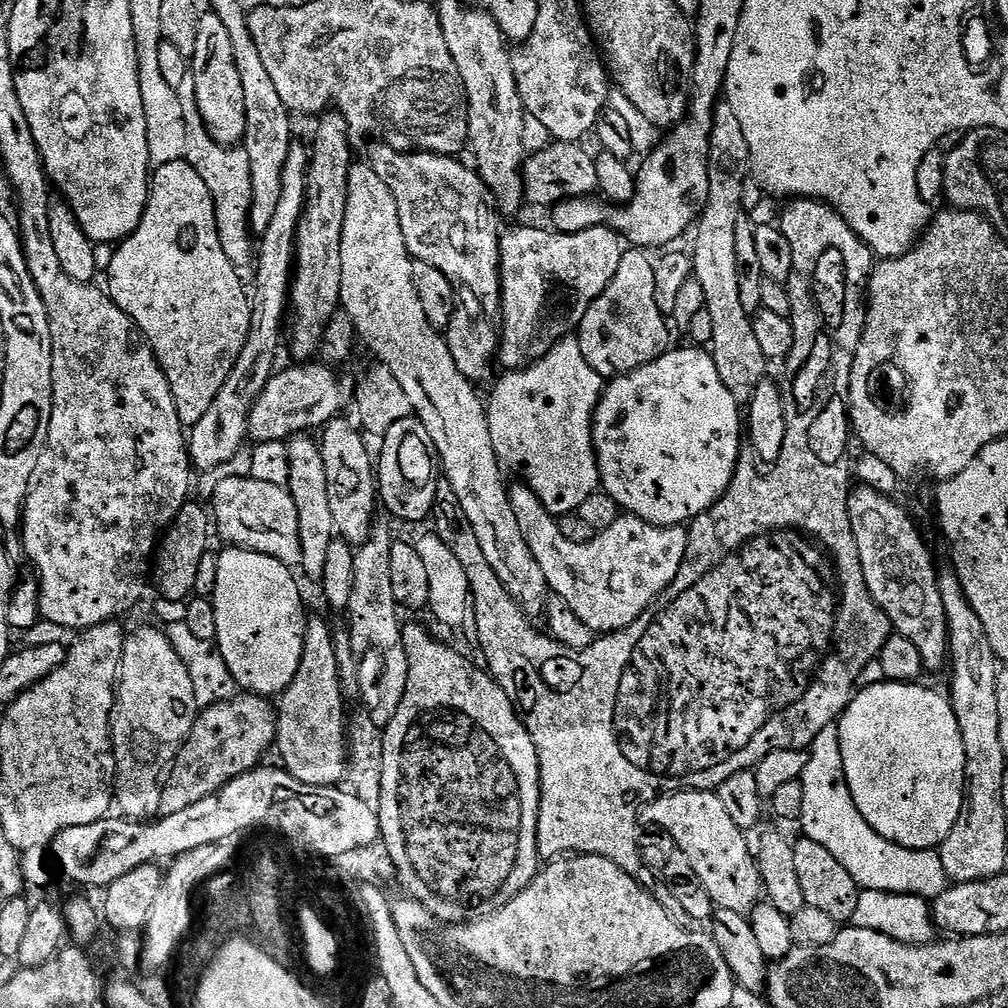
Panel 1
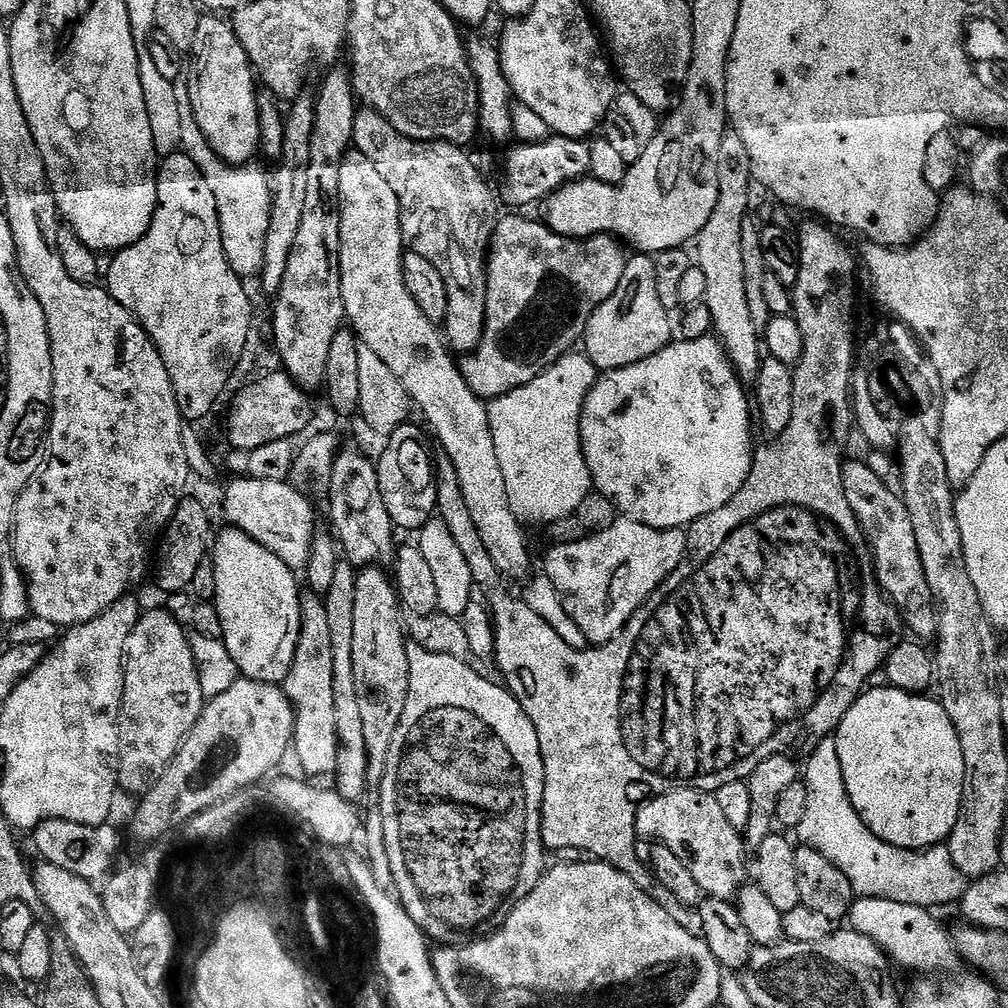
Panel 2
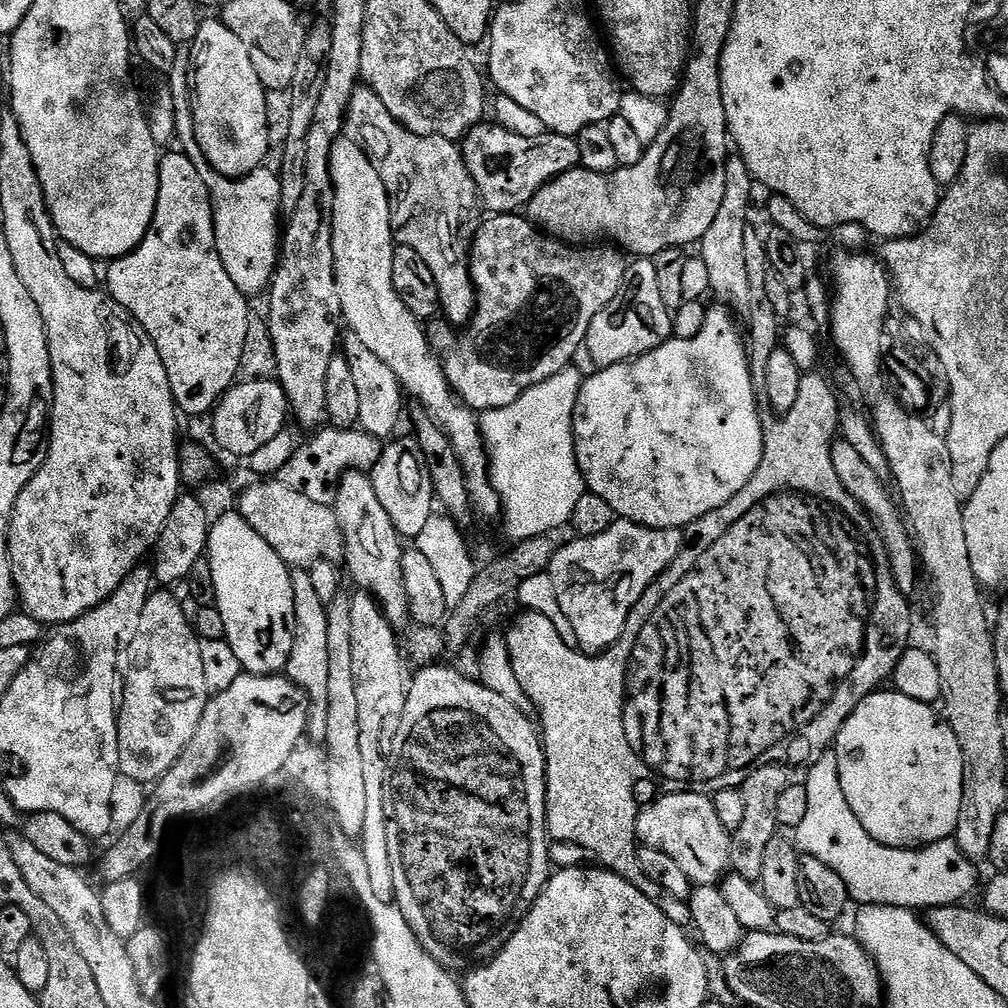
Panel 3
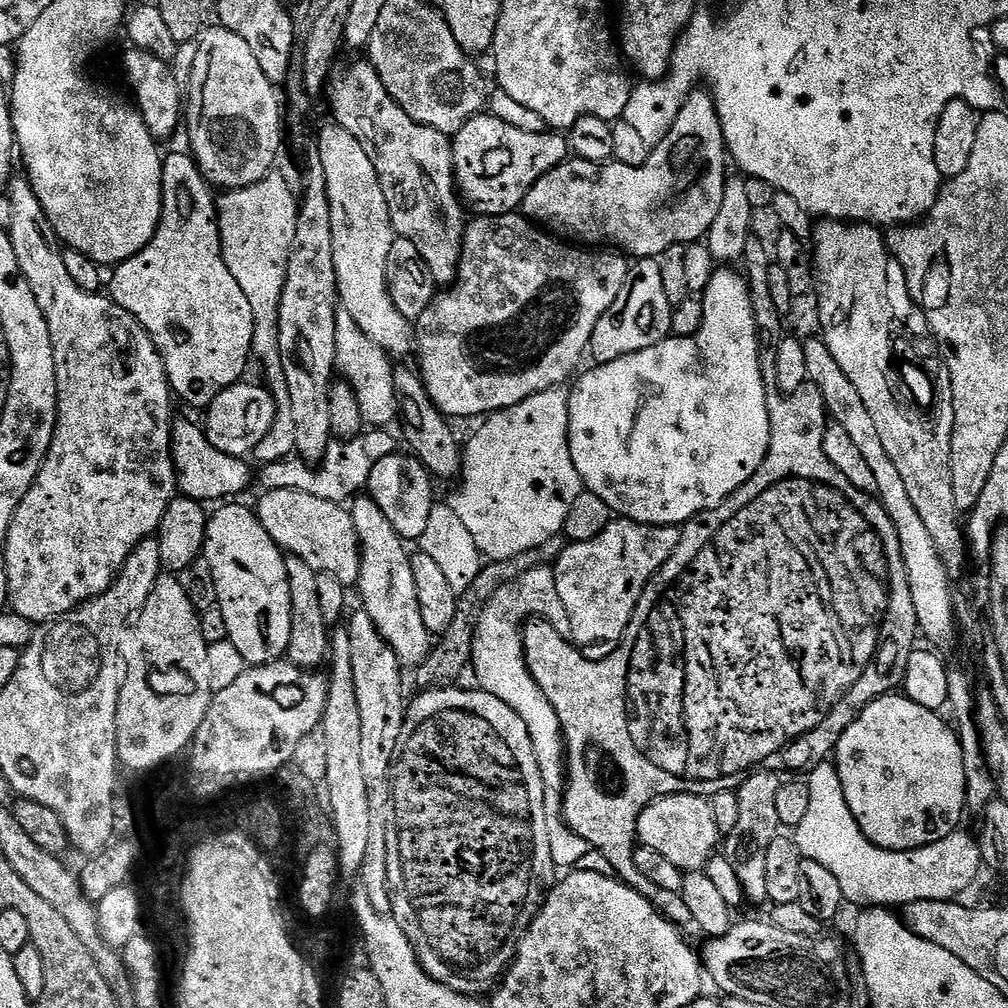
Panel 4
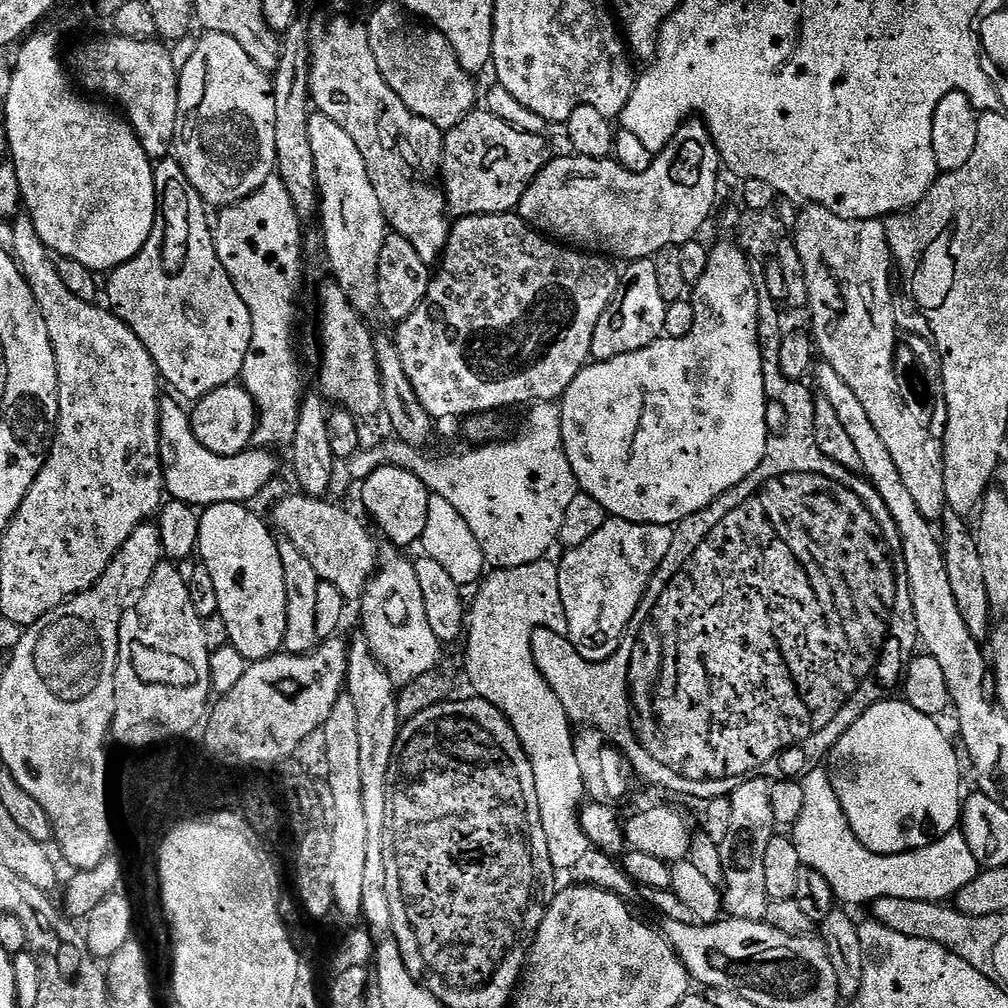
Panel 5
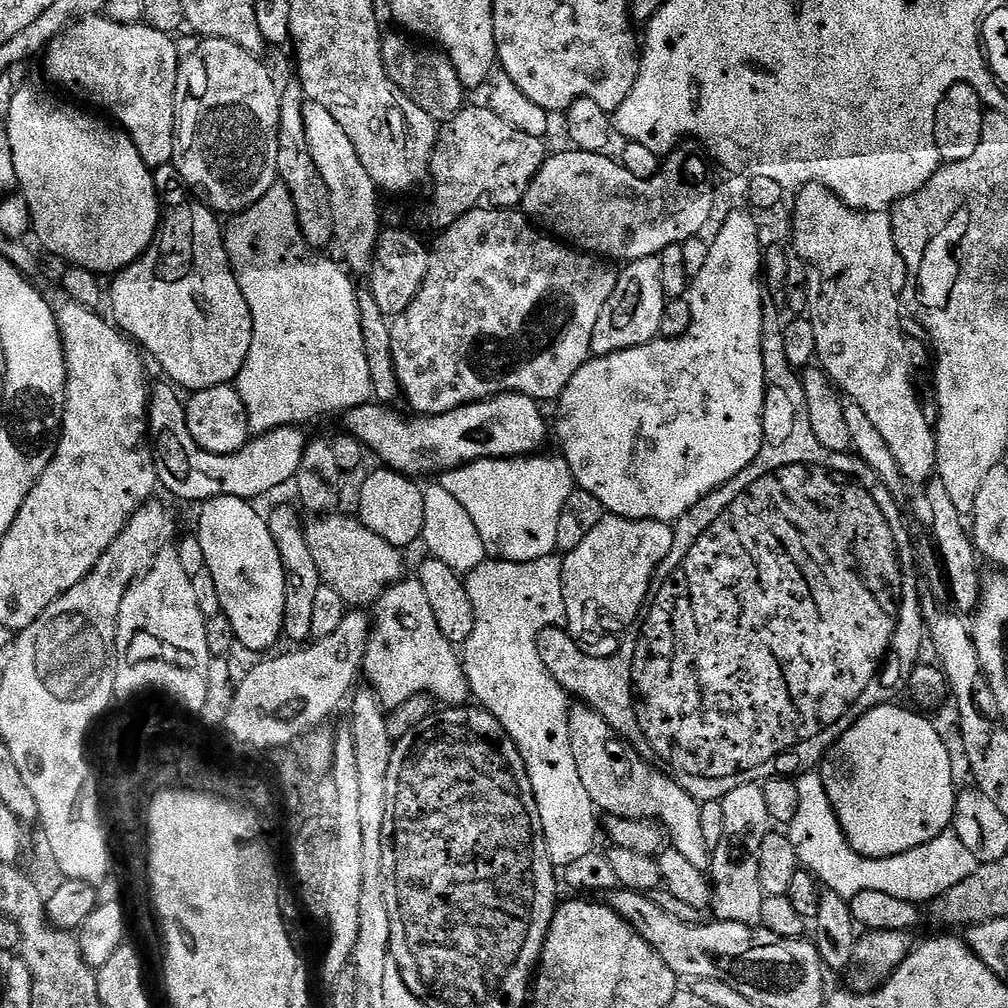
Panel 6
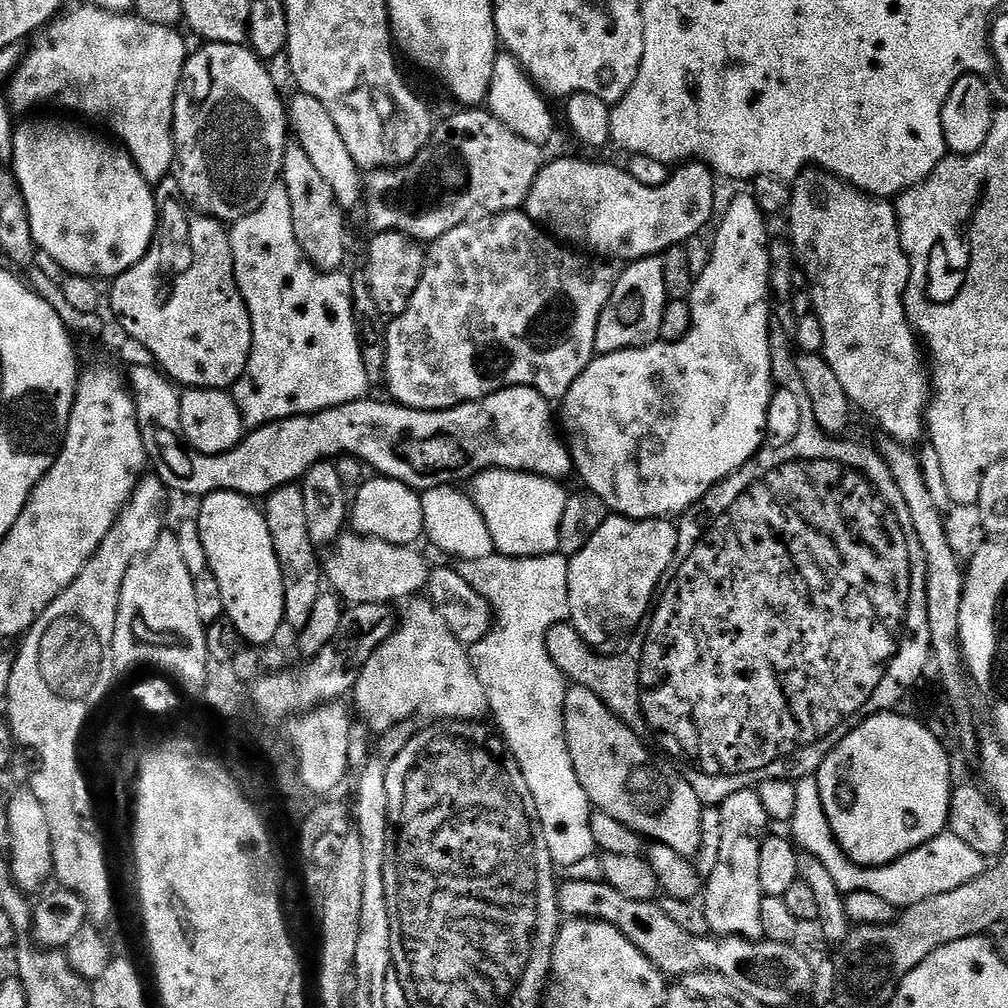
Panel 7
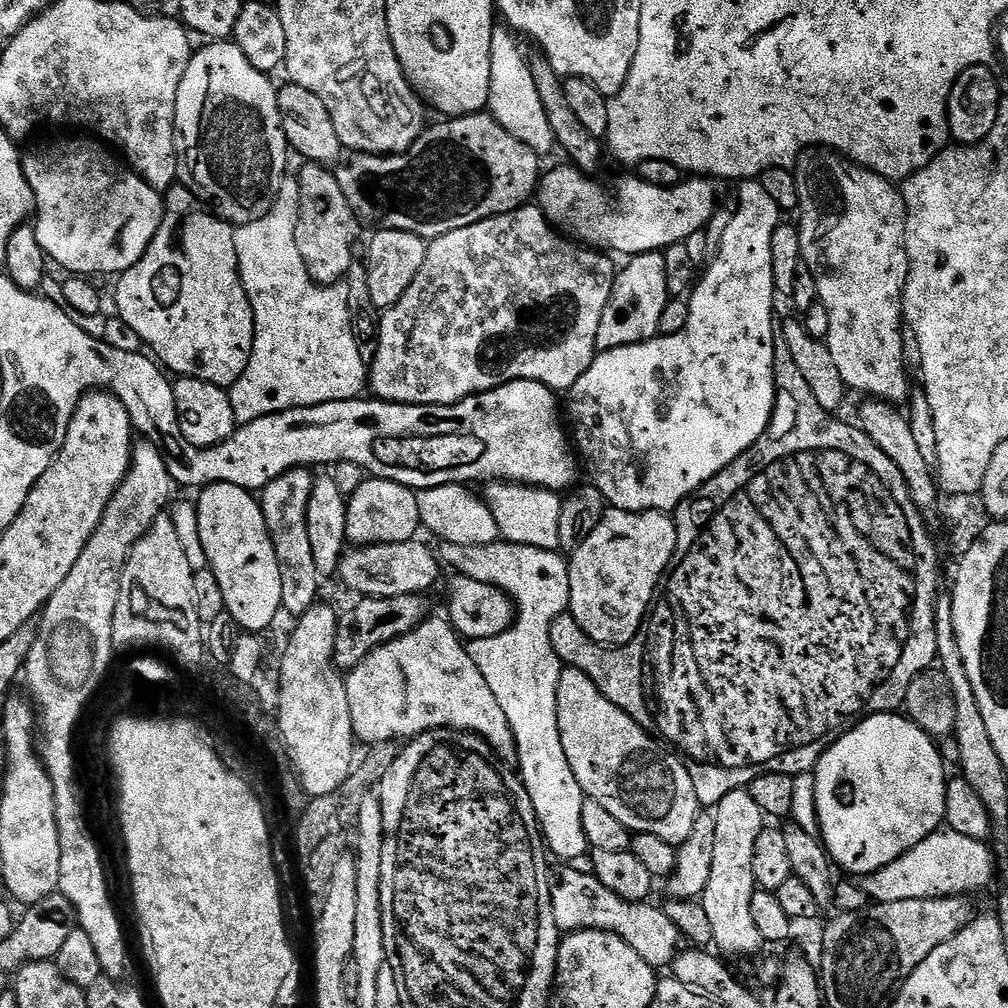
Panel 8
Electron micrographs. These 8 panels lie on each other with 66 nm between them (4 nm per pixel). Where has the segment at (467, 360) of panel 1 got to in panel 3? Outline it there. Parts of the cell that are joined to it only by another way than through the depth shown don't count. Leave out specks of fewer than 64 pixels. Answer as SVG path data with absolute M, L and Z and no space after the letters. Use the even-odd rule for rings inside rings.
M358 86L350 98L346 132L368 155L374 170L378 170L378 178L382 178L382 186L386 186L395 243L410 246L410 250L416 251L422 262L430 266L430 274L434 274L434 282L438 282L443 319L453 326L467 325L476 312L476 287L472 285L470 249L472 237L482 223L482 205L474 178L470 178L470 170L464 161L461 145L441 136L415 136L409 128L404 128L395 120L390 110L382 106L382 98L378 98L378 94L367 86Z

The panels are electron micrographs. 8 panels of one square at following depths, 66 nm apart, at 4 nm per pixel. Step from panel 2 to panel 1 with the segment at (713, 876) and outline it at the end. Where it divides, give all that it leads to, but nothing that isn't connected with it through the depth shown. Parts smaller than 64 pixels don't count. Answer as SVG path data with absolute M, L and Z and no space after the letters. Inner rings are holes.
M681 790L661 794L651 802L645 803L642 808L643 823L653 824L653 829L659 830L663 835L674 838L686 858L690 858L690 866L694 866L698 878L710 890L710 898L716 908L734 910L734 914L751 917L752 911L762 900L762 885L760 882L760 868L756 864L753 845L748 845L749 838L746 832L734 824L729 811L722 806L722 800L712 790Z

